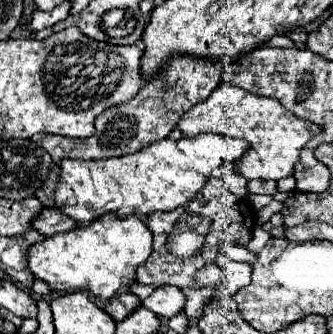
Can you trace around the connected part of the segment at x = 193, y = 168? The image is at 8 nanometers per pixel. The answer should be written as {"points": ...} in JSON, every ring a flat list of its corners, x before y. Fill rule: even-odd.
{"points":[[199,134,197,138,181,138,181,140,177,140,177,142,165,138,165,140,155,142,155,144,147,146,147,148,135,152,135,154,127,154,127,156,119,156,119,158,105,158,105,160,71,160,71,158,69,158,69,160,63,160,63,162,61,162,59,184,57,184,57,190,55,190,55,204,57,204,57,208,59,208,63,214,71,216,75,222,93,222,93,220,97,220,99,216,103,216,103,214,107,214,107,212,115,212,115,214,119,214,119,216,131,216,131,214,149,216,151,212,171,212,171,210,175,210,175,208,179,208,179,206,189,204,191,200,195,200,195,196,197,196,197,192,203,188,203,184,205,184,211,176,221,174,221,166,223,166,223,164,237,164,237,160,239,160,245,152,247,152,247,140,235,140,235,138,227,138,227,136,219,136,219,134]]}

